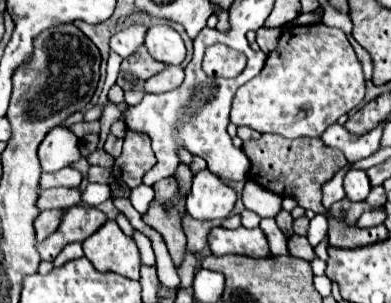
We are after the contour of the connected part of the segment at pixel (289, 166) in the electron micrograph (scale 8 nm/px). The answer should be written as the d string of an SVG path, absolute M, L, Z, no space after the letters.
M261 134L259 140L247 140L245 154L251 160L251 170L249 170L251 180L255 180L259 186L279 196L293 196L299 206L323 214L327 214L327 210L321 204L321 184L331 180L337 170L347 166L345 156L339 150L325 146L321 138L289 140L275 134Z

